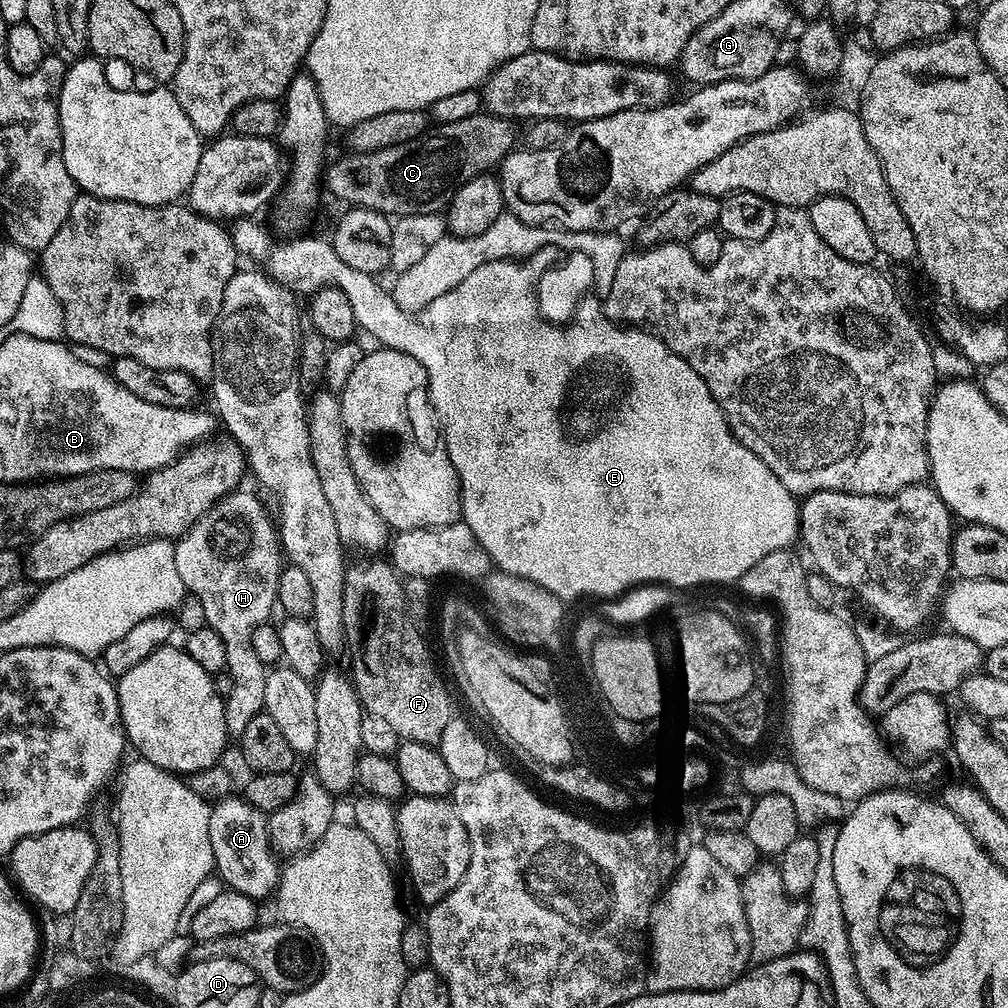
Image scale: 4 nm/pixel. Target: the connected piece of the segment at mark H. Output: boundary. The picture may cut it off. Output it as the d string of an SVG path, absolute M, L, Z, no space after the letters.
M237 490L222 497L185 536L175 541L174 554L174 562L178 562L178 578L182 578L185 589L202 602L202 610L206 610L207 627L216 631L222 642L226 642L226 671L230 678L234 678L234 687L229 696L224 697L224 709L228 735L232 738L238 738L242 730L246 730L250 718L265 711L268 672L266 665L258 662L258 654L254 654L254 634L258 625L269 623L273 619L272 608L274 612L277 607L276 591L282 567L277 525L270 512L268 517L263 502L254 493L244 491Z

